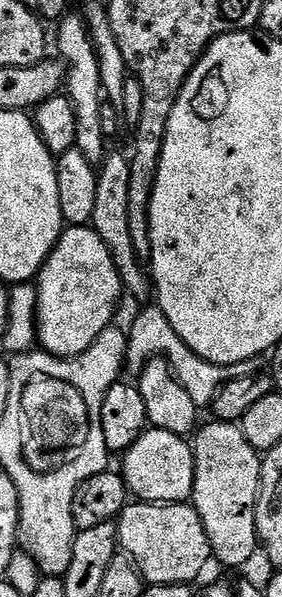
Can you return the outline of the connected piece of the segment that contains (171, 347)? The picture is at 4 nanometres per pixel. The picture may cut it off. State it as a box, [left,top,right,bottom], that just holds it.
[127,307,246,407]

